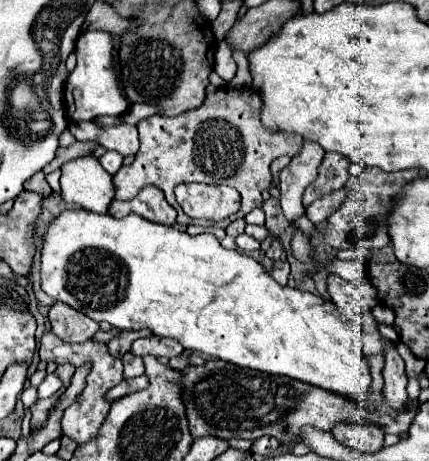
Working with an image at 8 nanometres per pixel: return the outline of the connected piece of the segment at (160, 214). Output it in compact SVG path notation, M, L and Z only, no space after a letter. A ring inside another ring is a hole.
M144 186L136 198L126 200L126 202L112 200L108 206L108 214L114 218L124 218L128 216L128 212L134 212L156 224L170 226L176 220L176 210L166 202L164 192L156 186Z

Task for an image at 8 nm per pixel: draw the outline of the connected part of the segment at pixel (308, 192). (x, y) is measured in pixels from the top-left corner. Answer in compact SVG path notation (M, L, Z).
M326 152L320 168L318 168L318 176L312 182L312 186L308 186L304 190L304 206L312 204L316 198L320 198L326 192L332 190L340 190L346 186L350 174L348 174L348 164L350 160L342 154L334 154L334 152Z

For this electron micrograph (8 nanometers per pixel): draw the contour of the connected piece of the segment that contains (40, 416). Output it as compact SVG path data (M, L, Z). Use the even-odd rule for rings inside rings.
M61 388L56 394L47 398L39 399L30 408L32 412L31 427L40 425L40 422L44 422L44 418L47 418L50 408L56 403L58 396L62 394L65 389Z

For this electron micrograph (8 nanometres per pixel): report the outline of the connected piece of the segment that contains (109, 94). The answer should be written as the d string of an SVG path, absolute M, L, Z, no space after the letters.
M88 30L78 36L75 49L78 64L66 80L66 114L72 122L94 120L98 116L122 116L128 110L128 102L122 96L116 70L113 64L114 38L110 32Z

